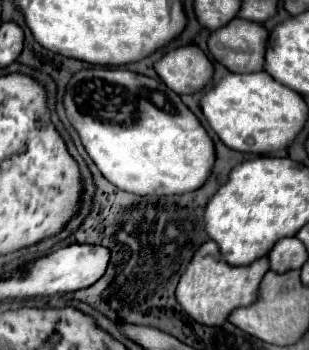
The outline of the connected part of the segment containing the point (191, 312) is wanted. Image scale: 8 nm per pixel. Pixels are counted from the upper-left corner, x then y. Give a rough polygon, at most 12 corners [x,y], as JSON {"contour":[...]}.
{"contour":[[210,240],[194,252],[176,300],[220,326],[256,300],[266,256],[230,266]]}

